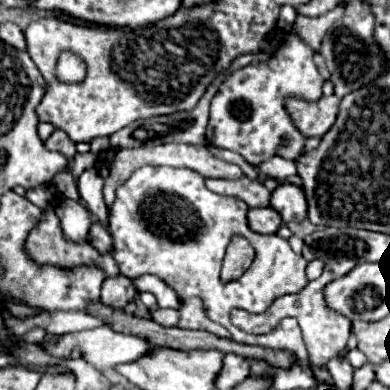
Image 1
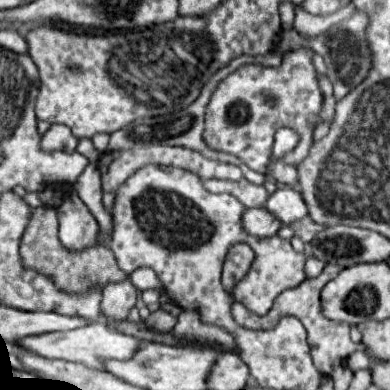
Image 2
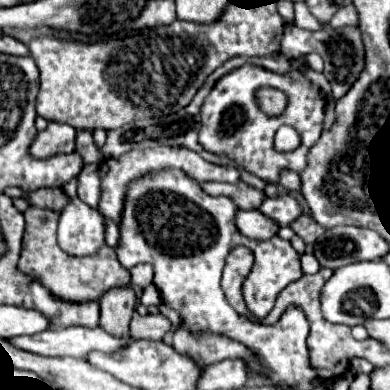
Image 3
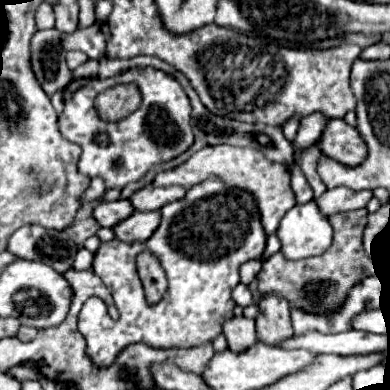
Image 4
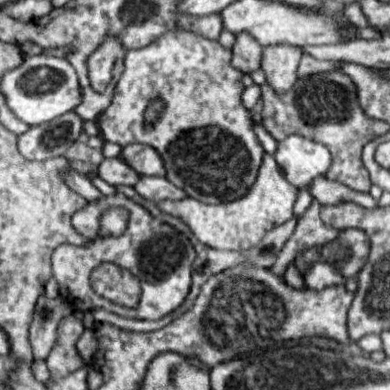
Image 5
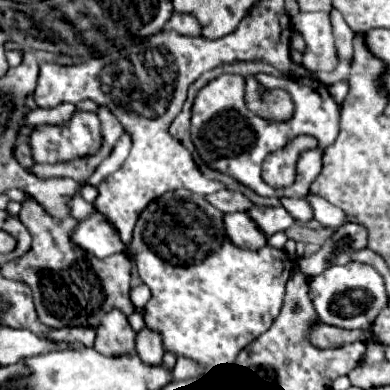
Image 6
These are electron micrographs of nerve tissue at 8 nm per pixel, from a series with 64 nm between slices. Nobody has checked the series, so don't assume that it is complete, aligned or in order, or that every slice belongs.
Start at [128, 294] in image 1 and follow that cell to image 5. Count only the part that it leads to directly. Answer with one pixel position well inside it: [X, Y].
[278, 61]

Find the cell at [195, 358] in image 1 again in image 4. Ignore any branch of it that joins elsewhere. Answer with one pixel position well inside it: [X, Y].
[230, 376]

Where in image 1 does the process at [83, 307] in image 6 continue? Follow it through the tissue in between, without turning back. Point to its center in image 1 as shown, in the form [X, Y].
[45, 244]

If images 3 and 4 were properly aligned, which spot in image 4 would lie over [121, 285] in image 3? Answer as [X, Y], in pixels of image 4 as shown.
[268, 285]

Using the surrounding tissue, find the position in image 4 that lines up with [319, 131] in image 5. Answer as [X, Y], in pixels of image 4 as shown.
[315, 264]

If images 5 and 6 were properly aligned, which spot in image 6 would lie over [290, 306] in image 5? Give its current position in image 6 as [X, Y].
[96, 88]

